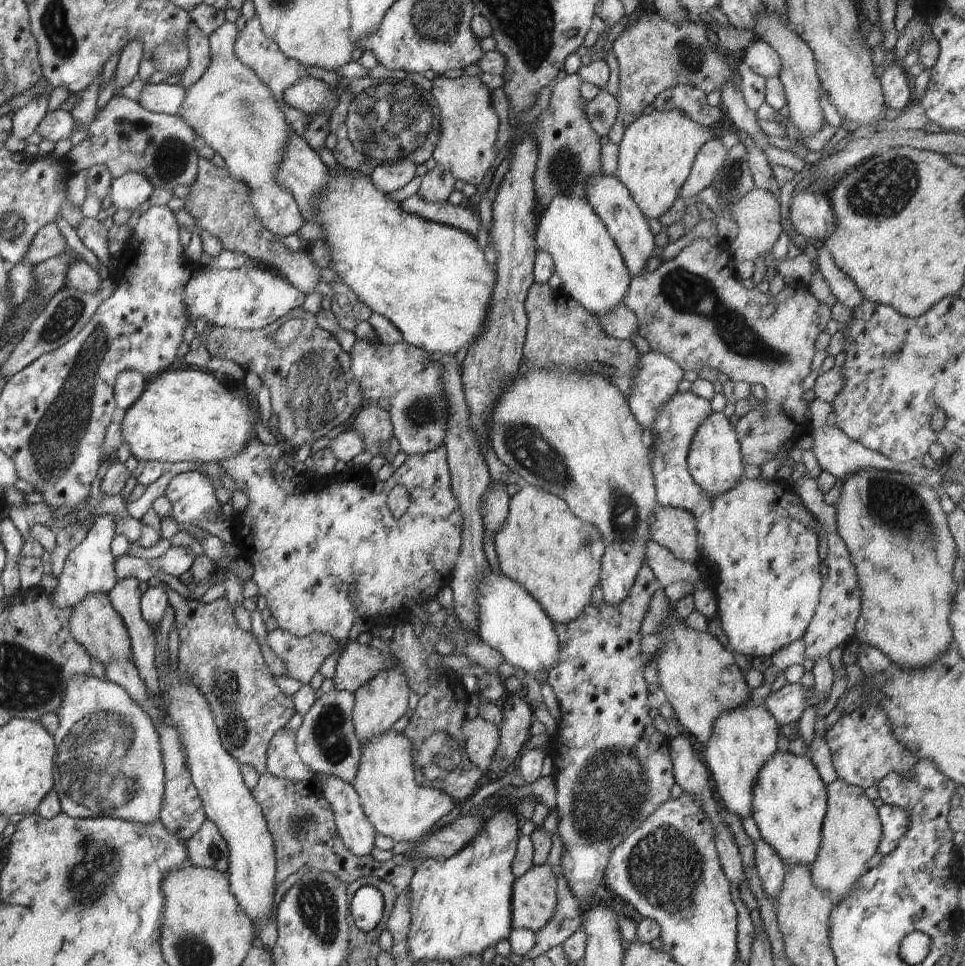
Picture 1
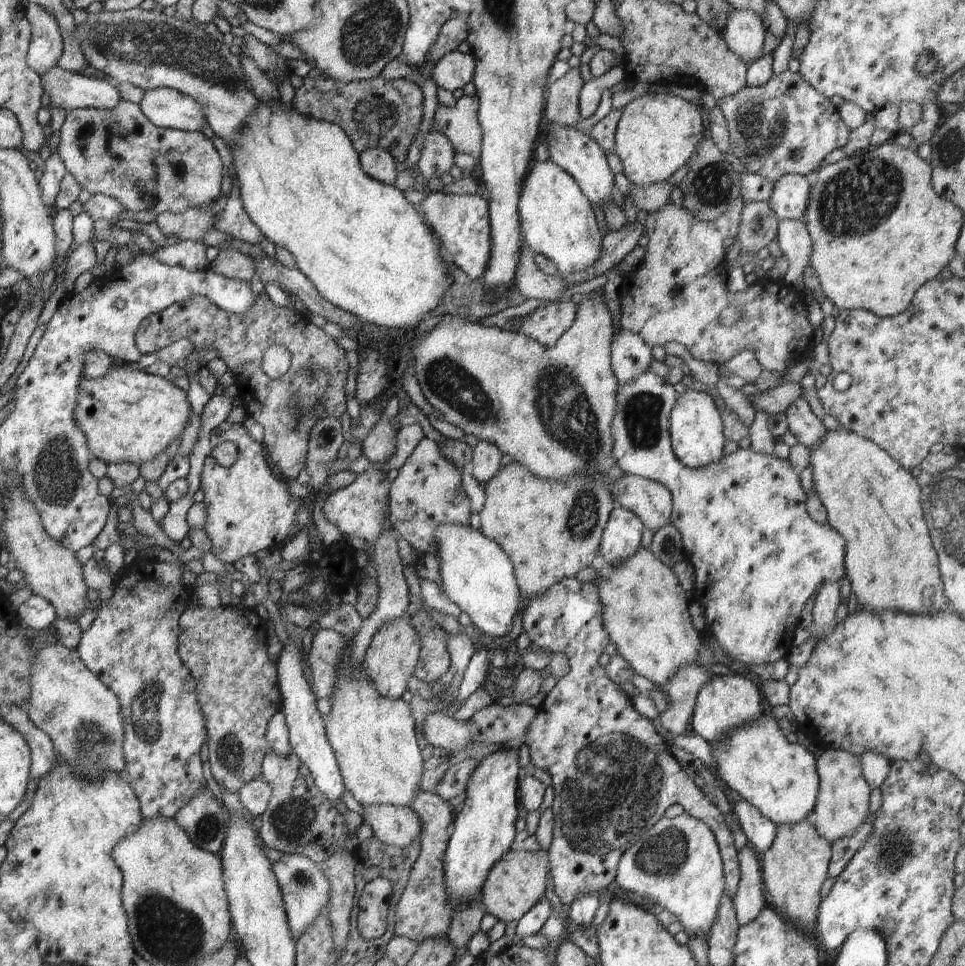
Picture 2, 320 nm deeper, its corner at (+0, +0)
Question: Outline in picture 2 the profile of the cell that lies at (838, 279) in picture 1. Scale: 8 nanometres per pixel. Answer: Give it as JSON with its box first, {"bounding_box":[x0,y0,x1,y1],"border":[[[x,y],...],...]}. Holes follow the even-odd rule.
{"bounding_box":[775,219,812,270],"border":[[[800,219],[779,221],[775,238],[793,269],[802,270],[808,266],[812,239],[804,222]]]}

